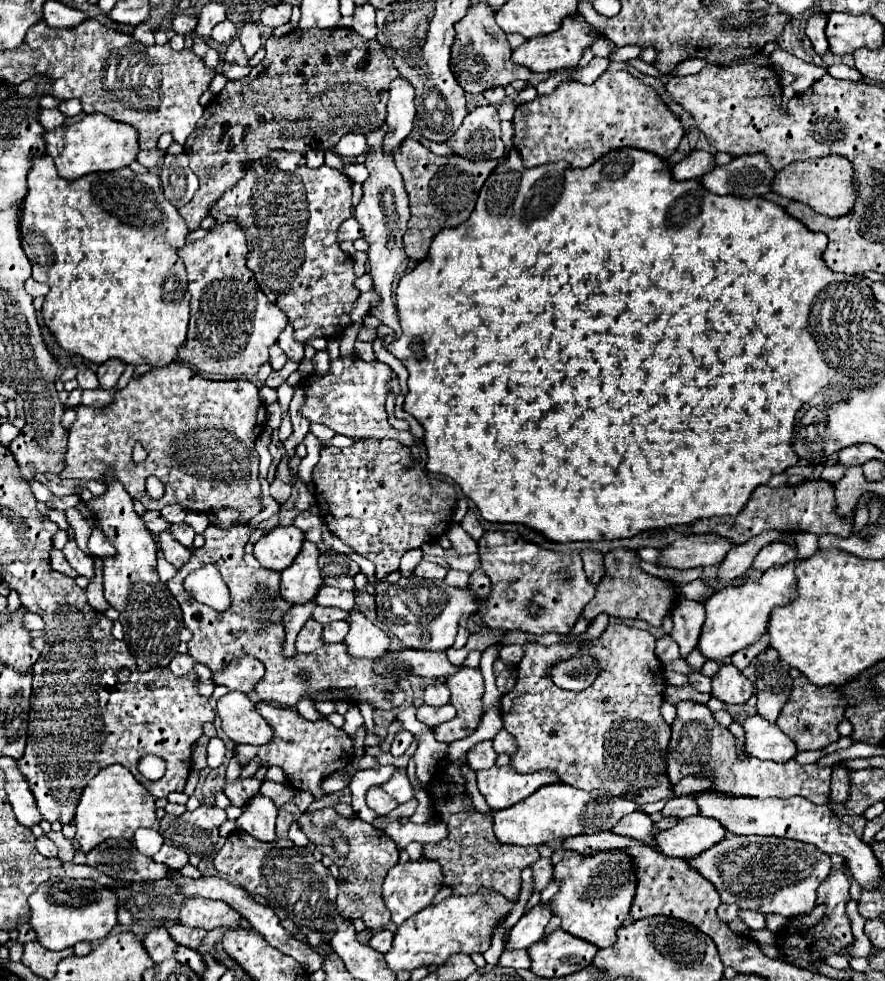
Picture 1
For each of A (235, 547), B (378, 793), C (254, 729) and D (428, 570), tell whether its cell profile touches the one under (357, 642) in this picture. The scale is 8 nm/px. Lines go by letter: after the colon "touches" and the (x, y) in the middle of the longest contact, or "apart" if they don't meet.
A: touches (355, 656)
B: apart
C: apart
D: apart

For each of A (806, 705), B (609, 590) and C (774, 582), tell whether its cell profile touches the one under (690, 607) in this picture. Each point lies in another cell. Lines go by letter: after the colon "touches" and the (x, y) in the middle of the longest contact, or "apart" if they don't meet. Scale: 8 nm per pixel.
A: apart
B: touches (674, 605)
C: touches (702, 624)

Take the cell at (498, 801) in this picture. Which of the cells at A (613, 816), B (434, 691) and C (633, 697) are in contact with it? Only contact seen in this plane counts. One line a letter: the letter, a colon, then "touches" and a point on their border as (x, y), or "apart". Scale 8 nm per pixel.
A: touches (527, 796)
B: apart
C: touches (534, 772)

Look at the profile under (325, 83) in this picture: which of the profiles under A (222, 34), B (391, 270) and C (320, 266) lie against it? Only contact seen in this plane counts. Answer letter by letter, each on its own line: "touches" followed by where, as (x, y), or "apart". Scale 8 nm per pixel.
A: apart
B: touches (375, 130)
C: touches (251, 163)

